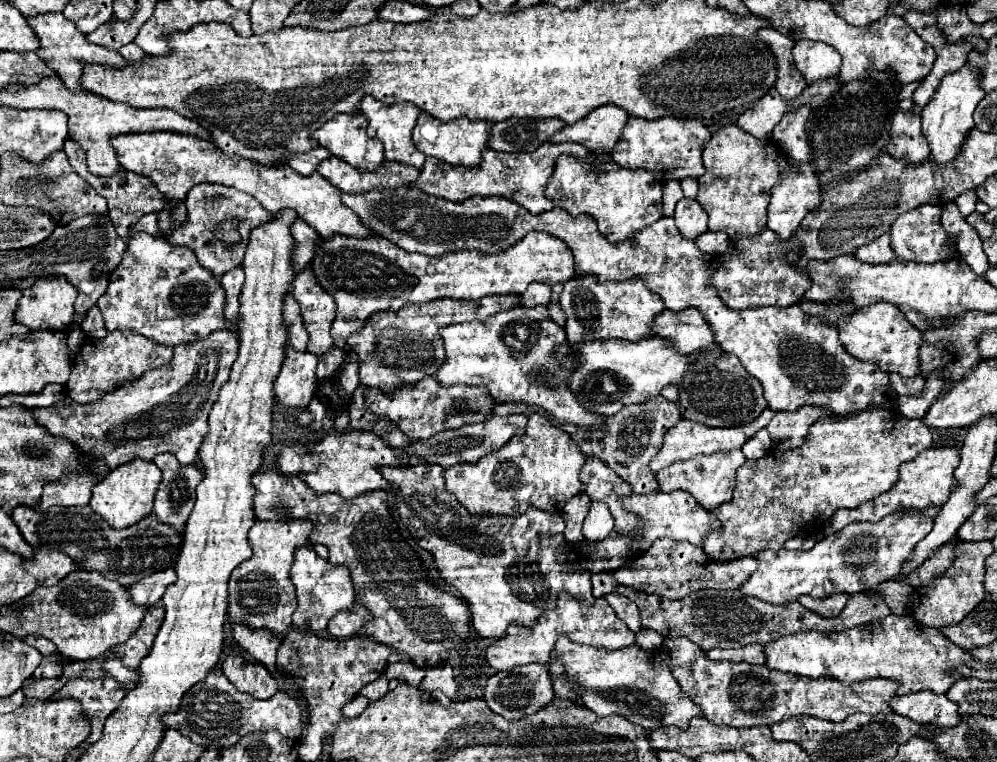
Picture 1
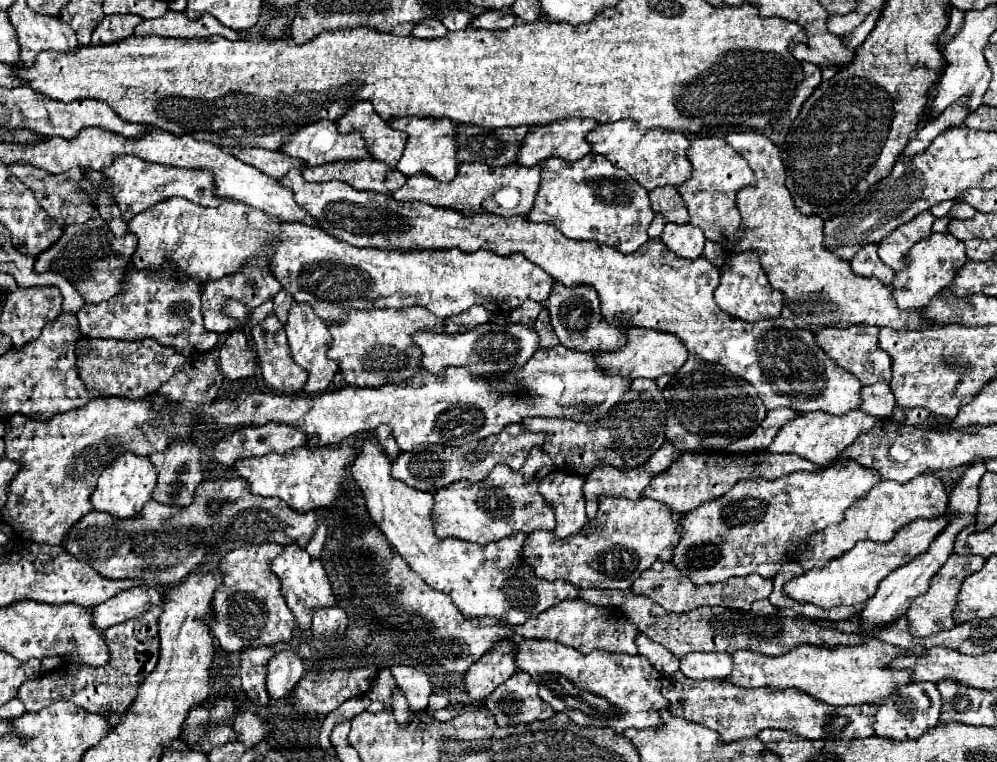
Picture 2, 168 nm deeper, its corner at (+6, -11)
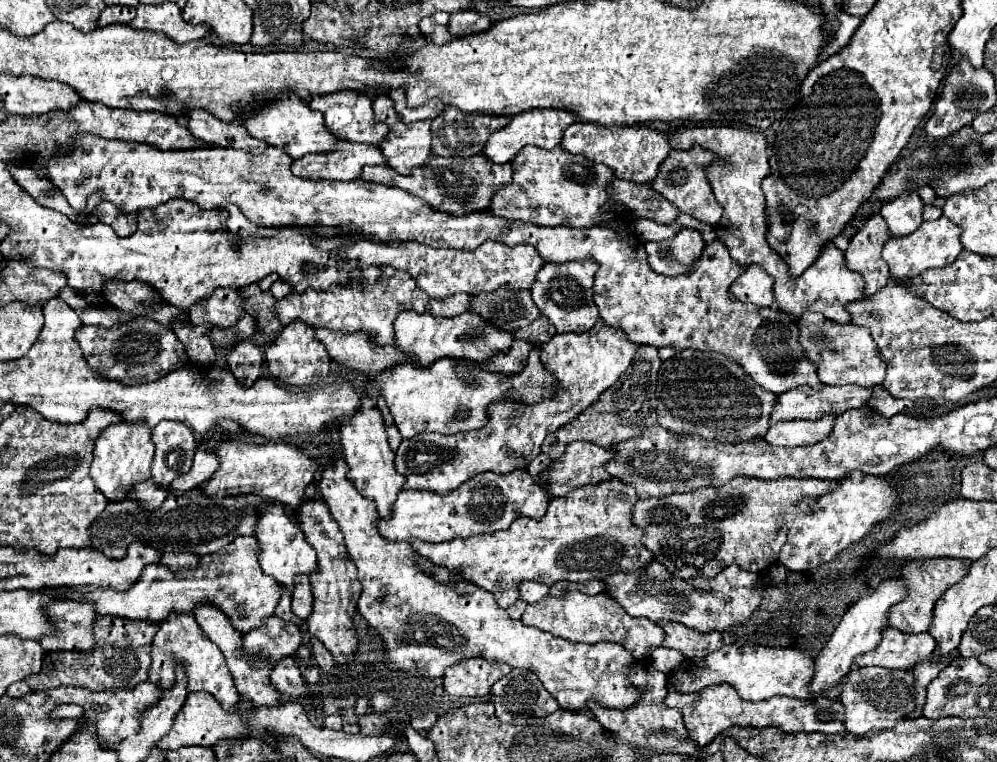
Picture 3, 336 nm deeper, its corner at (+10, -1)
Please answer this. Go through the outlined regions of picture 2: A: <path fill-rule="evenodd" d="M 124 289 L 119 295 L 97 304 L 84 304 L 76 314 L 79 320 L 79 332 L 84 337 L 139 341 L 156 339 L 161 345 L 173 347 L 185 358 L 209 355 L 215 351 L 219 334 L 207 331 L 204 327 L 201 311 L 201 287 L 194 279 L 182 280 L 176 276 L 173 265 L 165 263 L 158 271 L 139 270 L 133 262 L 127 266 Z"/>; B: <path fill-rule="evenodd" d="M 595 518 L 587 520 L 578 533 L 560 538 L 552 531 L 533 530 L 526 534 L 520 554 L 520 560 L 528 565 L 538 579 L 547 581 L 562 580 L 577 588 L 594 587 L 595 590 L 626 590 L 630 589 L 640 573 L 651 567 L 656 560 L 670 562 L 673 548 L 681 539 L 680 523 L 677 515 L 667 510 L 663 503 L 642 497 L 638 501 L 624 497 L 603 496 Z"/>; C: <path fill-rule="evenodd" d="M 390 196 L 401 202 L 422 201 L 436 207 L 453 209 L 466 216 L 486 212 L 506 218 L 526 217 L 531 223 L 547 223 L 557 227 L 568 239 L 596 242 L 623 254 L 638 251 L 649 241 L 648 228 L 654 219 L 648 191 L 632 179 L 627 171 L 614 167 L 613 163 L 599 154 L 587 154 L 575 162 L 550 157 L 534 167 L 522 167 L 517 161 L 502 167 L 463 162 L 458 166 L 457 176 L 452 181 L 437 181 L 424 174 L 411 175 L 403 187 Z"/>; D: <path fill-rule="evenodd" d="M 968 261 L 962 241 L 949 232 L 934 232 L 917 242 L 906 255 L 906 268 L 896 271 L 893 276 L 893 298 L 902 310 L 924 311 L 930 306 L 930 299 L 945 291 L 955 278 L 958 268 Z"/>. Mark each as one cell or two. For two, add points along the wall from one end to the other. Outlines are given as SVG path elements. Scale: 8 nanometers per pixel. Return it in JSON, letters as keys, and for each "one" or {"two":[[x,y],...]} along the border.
{"A":"one","B":"one","C":{"two":[[539,164],[538,188],[527,217]]},"D":"one"}

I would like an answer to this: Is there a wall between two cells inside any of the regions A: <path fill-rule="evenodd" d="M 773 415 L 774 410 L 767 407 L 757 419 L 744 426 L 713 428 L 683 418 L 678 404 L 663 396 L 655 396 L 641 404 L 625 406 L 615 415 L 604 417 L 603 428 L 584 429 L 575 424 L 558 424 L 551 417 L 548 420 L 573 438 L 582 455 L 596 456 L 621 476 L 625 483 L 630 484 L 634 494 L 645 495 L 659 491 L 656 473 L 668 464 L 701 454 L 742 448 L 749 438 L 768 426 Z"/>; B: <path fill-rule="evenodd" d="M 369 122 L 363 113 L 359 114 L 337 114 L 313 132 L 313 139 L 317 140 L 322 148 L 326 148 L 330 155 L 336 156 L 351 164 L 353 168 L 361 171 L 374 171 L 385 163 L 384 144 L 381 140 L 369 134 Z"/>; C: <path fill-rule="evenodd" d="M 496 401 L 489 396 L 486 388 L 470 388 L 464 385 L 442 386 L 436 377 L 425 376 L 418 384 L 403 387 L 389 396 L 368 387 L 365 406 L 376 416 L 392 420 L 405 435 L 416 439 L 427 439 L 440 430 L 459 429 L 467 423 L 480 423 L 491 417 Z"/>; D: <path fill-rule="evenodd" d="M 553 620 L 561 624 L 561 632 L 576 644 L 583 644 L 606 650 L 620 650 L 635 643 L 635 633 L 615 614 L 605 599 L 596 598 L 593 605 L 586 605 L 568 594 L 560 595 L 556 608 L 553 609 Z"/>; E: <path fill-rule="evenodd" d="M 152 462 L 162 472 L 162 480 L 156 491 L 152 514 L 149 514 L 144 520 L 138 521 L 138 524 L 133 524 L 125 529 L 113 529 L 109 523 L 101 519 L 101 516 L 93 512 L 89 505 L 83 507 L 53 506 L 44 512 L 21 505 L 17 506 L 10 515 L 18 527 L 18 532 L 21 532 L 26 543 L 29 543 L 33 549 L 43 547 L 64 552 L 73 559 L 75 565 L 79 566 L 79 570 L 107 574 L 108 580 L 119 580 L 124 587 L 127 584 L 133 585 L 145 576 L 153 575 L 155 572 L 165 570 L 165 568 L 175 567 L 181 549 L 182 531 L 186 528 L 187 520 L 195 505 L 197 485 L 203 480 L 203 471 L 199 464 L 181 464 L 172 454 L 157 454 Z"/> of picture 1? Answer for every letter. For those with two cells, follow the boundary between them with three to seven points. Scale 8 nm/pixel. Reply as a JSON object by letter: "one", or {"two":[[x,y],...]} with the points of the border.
{"A":{"two":[[682,417],[664,434],[660,449],[649,461],[649,469],[655,473]]},"B":"one","C":"one","D":"one","E":{"two":[[153,513],[158,520],[167,523],[181,533]]}}

